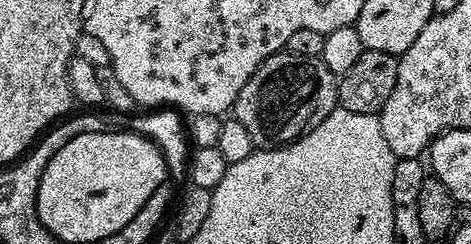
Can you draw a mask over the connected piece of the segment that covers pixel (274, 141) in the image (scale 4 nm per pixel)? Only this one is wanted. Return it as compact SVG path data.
M280 53L269 56L245 81L245 89L237 93L233 117L245 125L256 149L272 151L310 133L336 106L337 77L322 61Z

